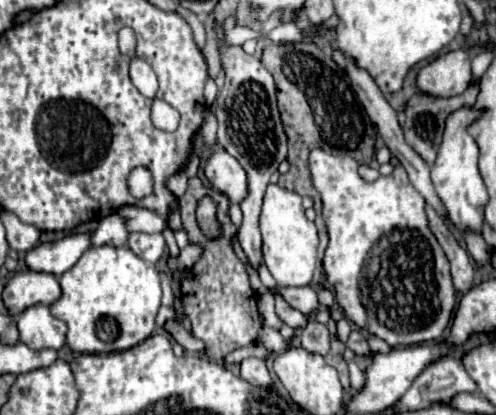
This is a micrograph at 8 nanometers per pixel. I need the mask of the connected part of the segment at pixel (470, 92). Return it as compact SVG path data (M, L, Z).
M468 86L468 90L464 94L454 96L454 98L434 98L434 96L428 96L428 94L414 94L406 102L406 110L404 110L406 112L406 124L404 124L406 142L408 142L408 146L412 146L422 156L422 160L428 166L432 166L434 160L436 160L438 146L440 146L442 132L444 132L444 122L446 122L448 114L452 114L456 108L472 106L476 102L476 96L478 96L478 86Z

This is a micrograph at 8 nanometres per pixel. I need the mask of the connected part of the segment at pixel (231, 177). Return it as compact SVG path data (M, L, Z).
M224 150L214 152L206 164L204 174L216 190L230 198L230 202L240 204L248 196L246 172L240 166L240 162L228 152Z

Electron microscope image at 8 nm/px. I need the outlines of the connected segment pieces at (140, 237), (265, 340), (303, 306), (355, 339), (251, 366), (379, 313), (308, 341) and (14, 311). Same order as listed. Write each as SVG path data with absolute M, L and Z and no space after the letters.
M134 232L128 236L128 248L138 254L142 260L156 264L164 252L166 252L166 242L162 234L144 234L144 232Z
M262 328L260 330L260 334L258 334L258 340L266 346L266 348L270 348L272 352L284 352L286 348L290 348L290 346L286 346L286 342L284 342L284 338L280 336L280 332L276 332L276 330L272 330L272 328Z
M300 286L300 288L280 288L278 290L286 302L300 310L302 314L314 314L316 308L318 308L318 296L316 296L316 290L312 286Z
M352 330L350 338L348 338L348 348L360 356L372 356L372 350L370 350L370 346L368 346L368 342L360 330Z
M246 358L240 362L240 376L244 380L248 380L254 386L262 386L262 388L270 388L272 386L272 378L268 374L268 368L262 360L258 358Z
M316 148L310 152L310 172L314 186L322 196L322 216L330 236L330 244L322 258L322 270L326 282L336 290L336 302L344 310L344 316L362 330L386 340L390 346L412 346L438 340L452 316L456 292L452 286L448 258L428 228L424 198L408 180L406 170L396 166L390 176L366 182L358 174L356 160Z
M310 320L308 326L304 328L300 340L302 340L302 348L308 350L308 352L316 352L316 354L322 354L322 356L328 354L330 338L328 338L328 328L324 324Z
M18 272L14 274L6 288L2 290L4 306L8 308L10 316L18 316L24 312L24 308L30 308L34 304L46 304L50 306L60 298L62 290L58 284L58 278L44 272Z

